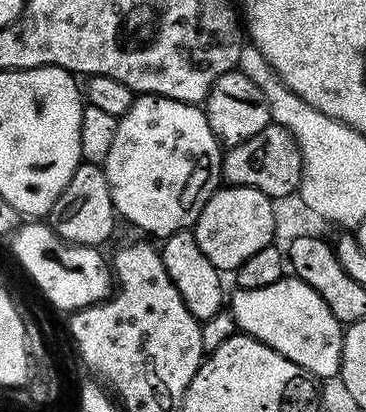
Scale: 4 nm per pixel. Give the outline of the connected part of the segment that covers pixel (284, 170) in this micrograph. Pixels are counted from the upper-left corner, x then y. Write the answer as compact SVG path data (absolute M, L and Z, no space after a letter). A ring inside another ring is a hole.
M278 124L267 125L254 139L231 146L222 157L222 177L228 185L254 187L268 197L279 199L297 192L302 179L302 155L294 135Z

